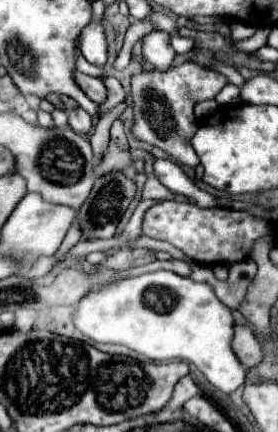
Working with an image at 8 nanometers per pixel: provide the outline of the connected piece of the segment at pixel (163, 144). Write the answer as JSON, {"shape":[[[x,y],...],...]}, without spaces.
{"shape":[[[180,65],[166,73],[158,73],[158,71],[138,73],[132,79],[132,101],[136,115],[132,133],[140,141],[160,147],[178,163],[186,167],[198,167],[200,161],[198,157],[194,157],[194,149],[190,149],[190,137],[194,135],[194,129],[198,129],[198,121],[194,117],[194,105],[198,101],[214,99],[224,85],[226,85],[224,75],[190,65]]]}

